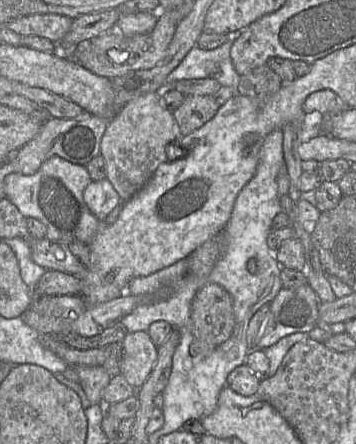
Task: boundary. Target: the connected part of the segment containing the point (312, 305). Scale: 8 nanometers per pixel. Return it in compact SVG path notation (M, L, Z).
M308 283L294 288L282 287L275 298L269 303L269 317L261 330L256 348L265 349L270 347L281 338L290 334L308 333L318 325L320 303L317 294Z

